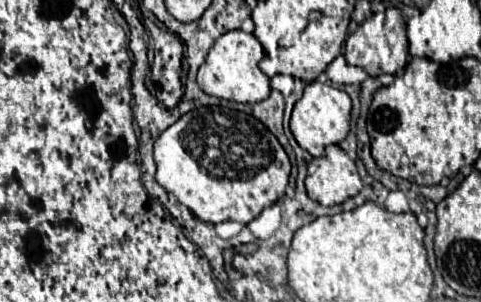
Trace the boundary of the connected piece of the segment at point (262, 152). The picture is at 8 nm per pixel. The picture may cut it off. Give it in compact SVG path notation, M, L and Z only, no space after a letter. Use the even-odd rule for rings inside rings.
M201 106L183 114L155 140L155 164L157 182L183 206L187 206L199 220L209 224L219 224L225 220L249 224L261 214L263 208L275 204L285 194L291 174L289 156L275 134L271 134L251 114L225 106Z

